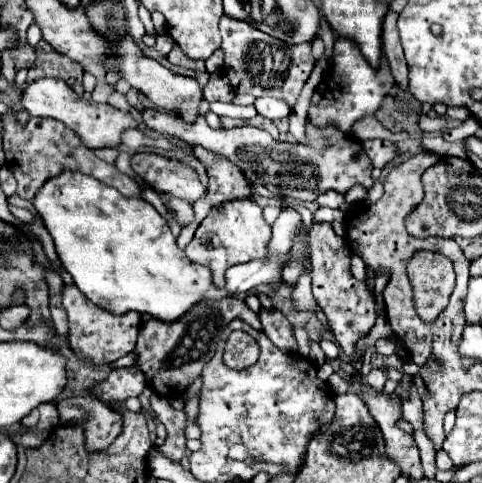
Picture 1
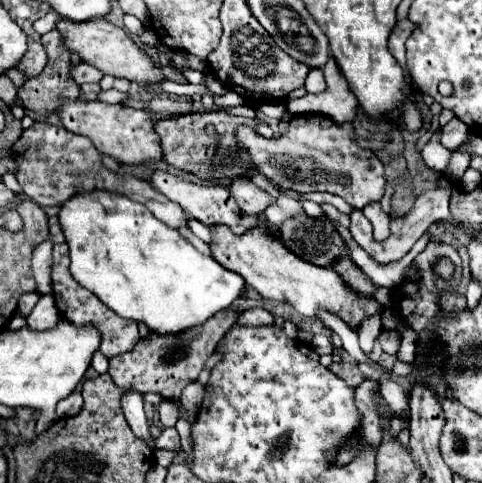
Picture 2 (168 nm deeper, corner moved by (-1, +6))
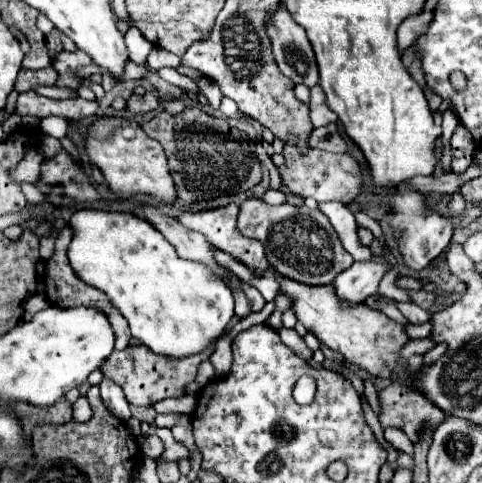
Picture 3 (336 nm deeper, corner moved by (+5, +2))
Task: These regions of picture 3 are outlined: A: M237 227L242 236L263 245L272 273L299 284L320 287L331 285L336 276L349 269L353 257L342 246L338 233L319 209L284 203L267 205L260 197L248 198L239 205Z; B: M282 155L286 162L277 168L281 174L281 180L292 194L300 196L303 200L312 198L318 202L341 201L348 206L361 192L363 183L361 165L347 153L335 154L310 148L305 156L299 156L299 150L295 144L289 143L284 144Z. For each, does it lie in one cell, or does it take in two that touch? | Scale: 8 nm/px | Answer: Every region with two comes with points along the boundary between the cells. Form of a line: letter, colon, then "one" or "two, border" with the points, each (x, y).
A: one
B: one

